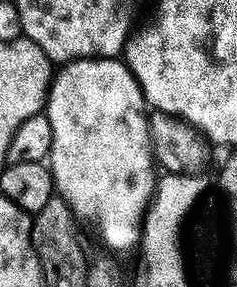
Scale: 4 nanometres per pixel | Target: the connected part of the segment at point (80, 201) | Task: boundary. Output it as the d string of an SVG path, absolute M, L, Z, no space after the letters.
M120 58L74 59L58 66L49 84L49 98L43 113L51 121L49 170L53 172L56 192L68 201L82 224L90 223L110 252L129 251L140 244L145 211L153 200L159 167L149 140L149 115L145 95L131 69Z

